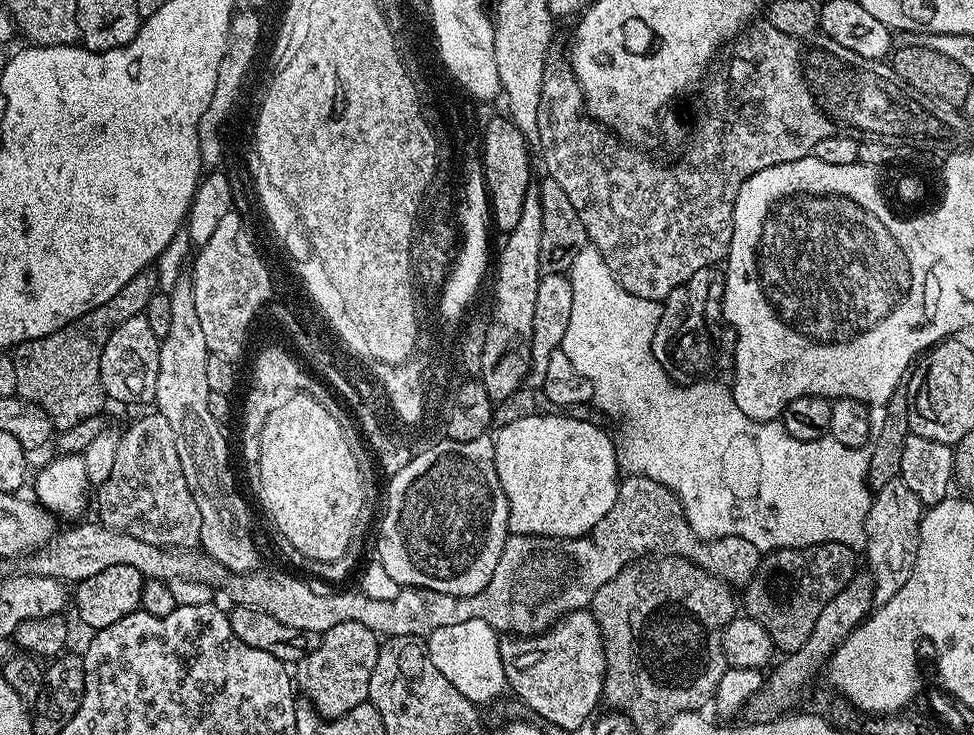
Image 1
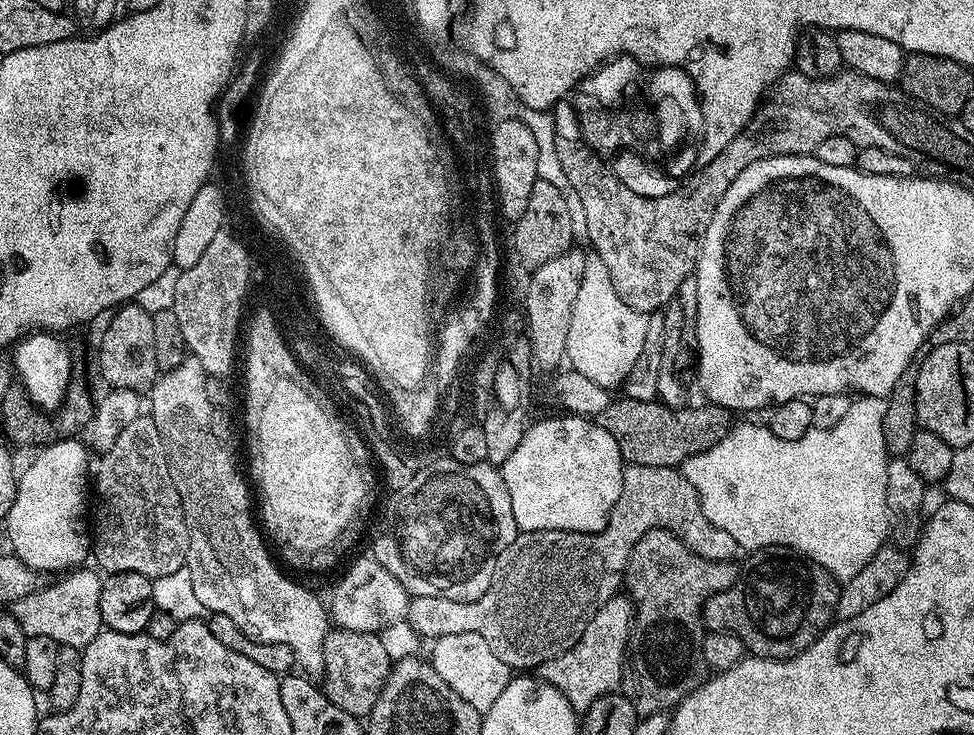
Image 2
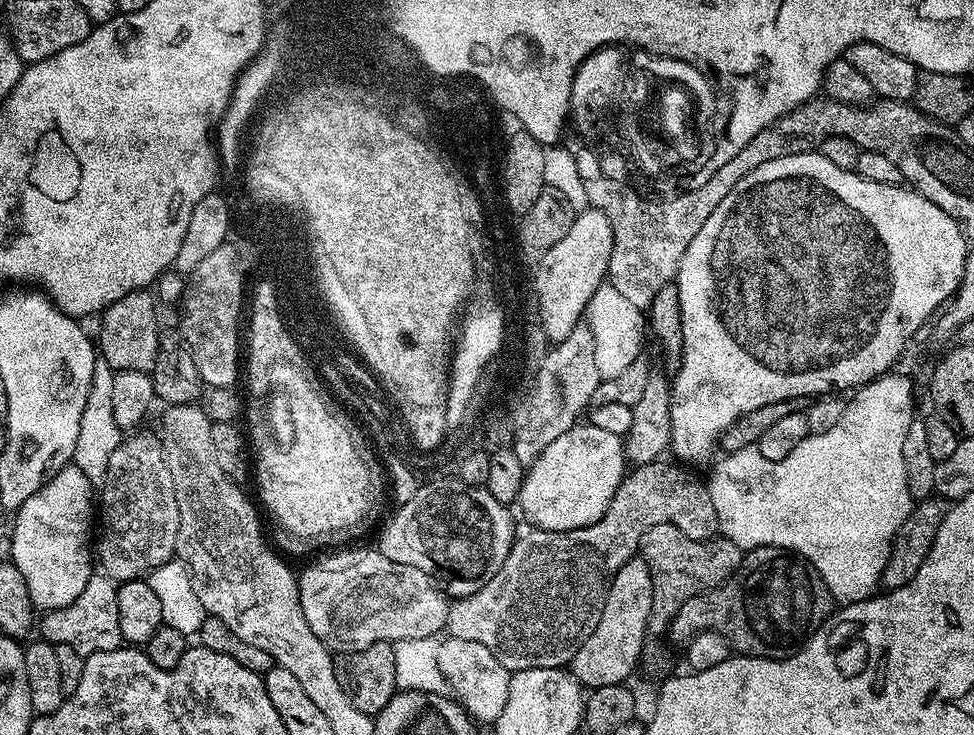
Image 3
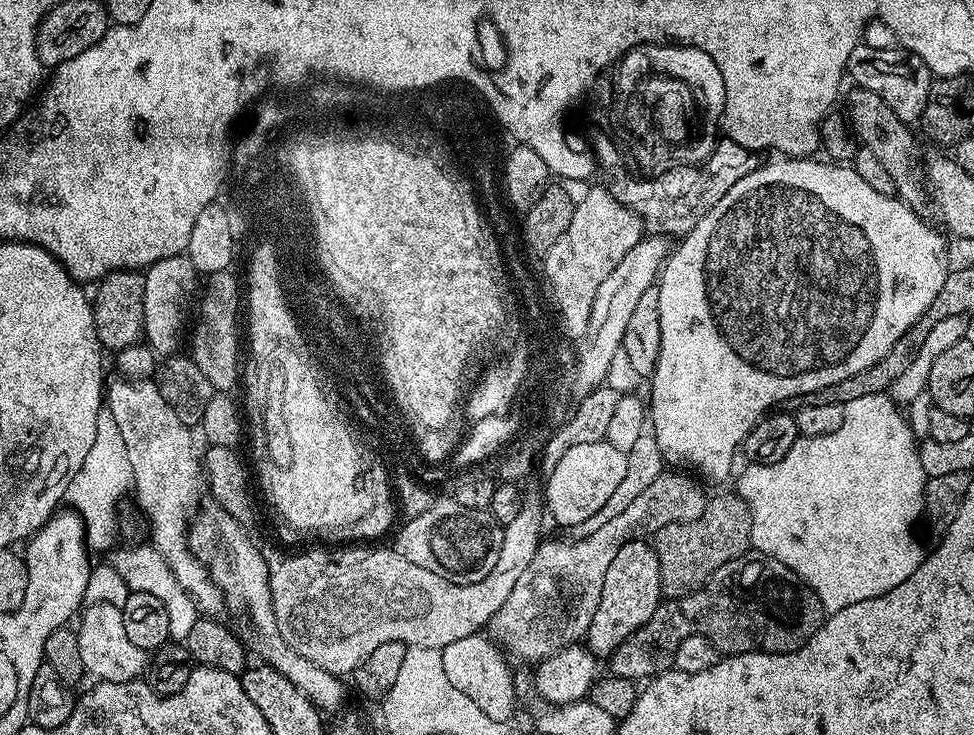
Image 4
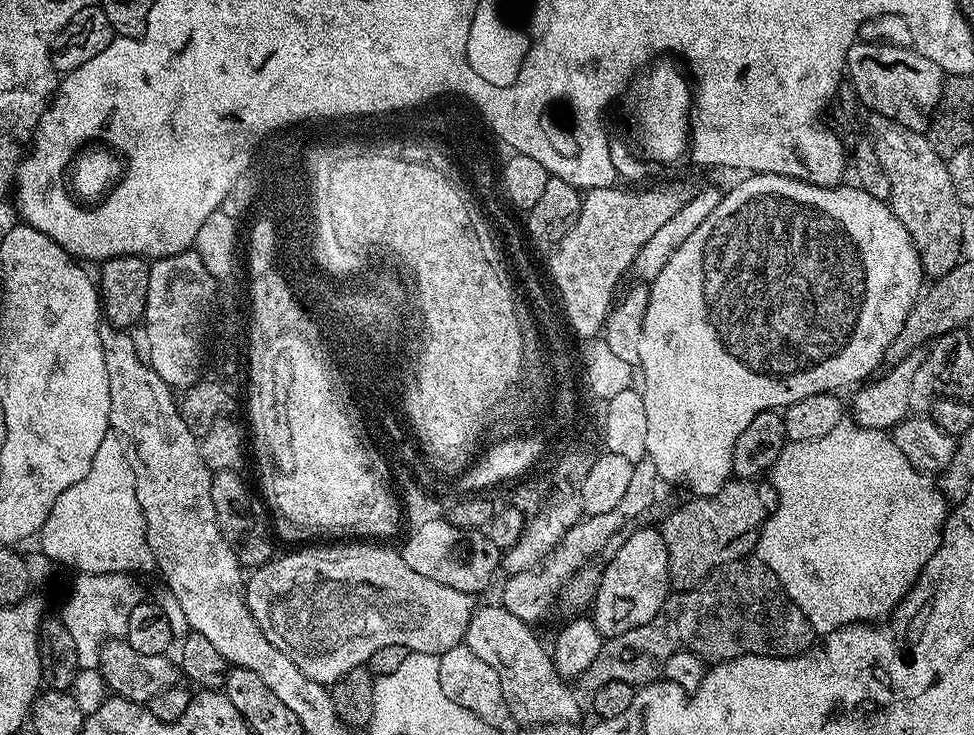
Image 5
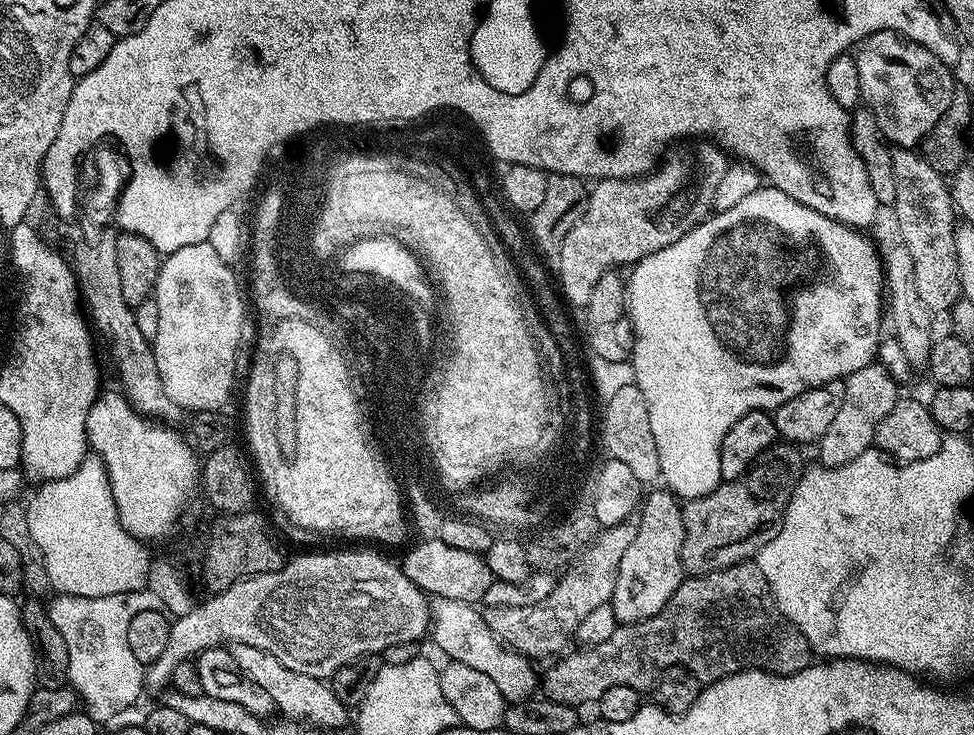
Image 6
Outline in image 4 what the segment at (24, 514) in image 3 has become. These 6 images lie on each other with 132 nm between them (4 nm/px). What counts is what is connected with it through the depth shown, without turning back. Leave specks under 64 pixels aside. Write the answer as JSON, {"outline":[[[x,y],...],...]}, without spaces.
{"outline":[[[71,510],[57,511],[37,532],[32,533],[27,543],[28,549],[23,557],[28,567],[28,585],[20,609],[30,612],[34,624],[44,626],[48,630],[44,637],[50,638],[54,630],[65,627],[68,619],[81,611],[86,600],[87,580],[93,565],[88,564],[90,549],[84,539],[82,518]]]}

